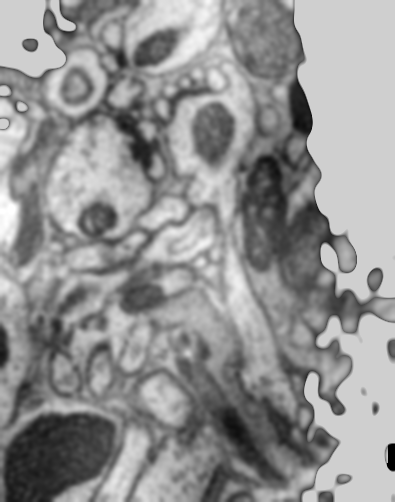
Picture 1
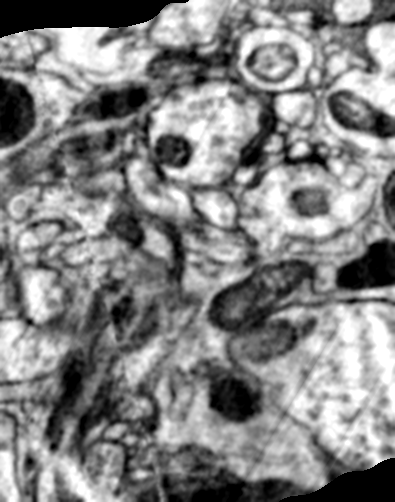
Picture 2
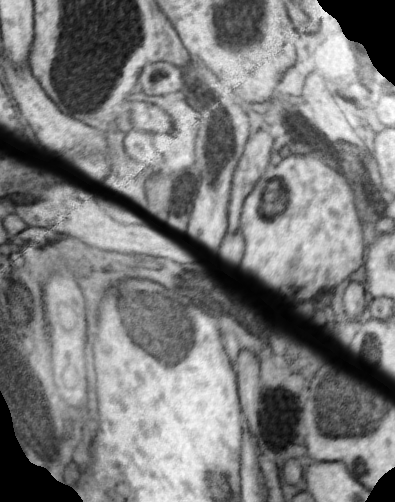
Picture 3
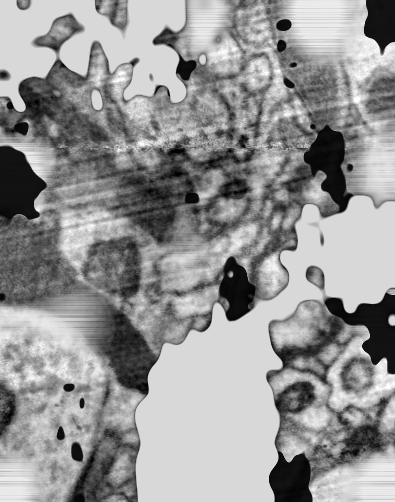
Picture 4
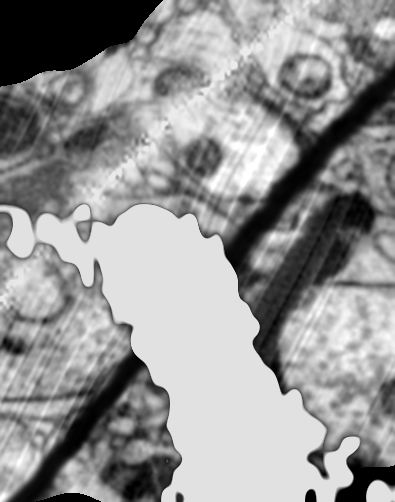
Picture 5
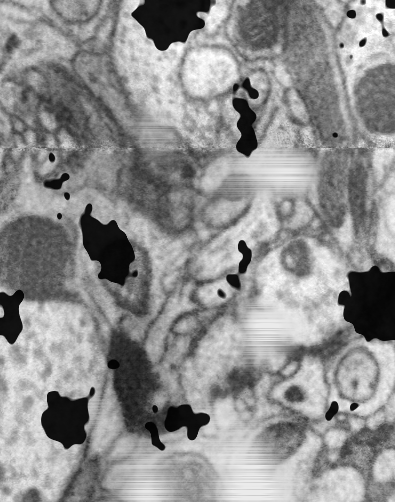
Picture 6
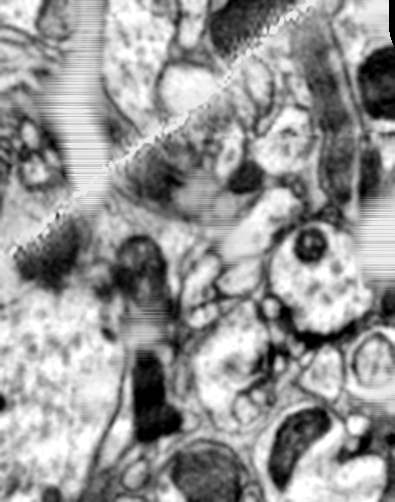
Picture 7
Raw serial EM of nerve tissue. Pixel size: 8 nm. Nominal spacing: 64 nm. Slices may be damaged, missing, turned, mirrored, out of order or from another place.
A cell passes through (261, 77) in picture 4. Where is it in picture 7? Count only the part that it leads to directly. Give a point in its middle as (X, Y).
(259, 80)

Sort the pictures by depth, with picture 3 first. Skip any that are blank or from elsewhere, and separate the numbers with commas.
3, 1, 2, 7, 6, 5, 4

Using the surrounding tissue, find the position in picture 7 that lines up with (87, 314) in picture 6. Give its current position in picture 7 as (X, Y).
(101, 311)

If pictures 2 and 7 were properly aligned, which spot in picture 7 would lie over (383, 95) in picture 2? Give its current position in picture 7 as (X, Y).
(316, 461)

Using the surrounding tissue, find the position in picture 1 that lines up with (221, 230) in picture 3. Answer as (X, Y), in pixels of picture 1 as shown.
(141, 245)

